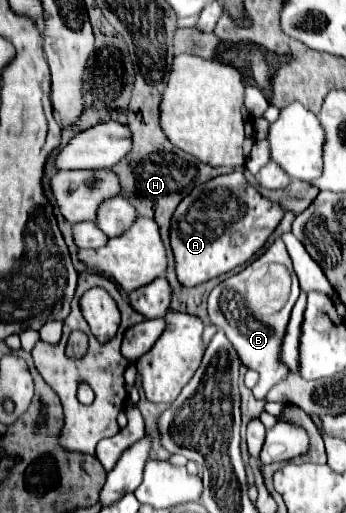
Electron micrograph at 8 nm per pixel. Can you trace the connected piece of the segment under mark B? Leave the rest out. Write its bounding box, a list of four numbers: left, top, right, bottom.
[208,238,298,400]

